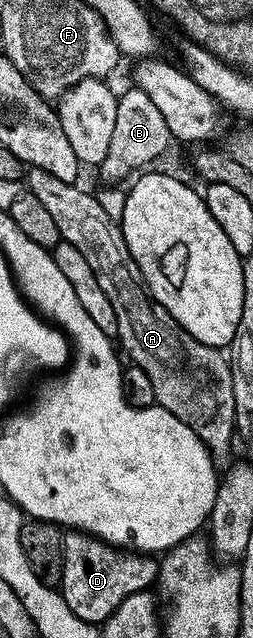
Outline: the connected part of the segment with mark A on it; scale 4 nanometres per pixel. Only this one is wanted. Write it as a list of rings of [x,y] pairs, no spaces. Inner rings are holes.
[[[34,168],[28,169],[25,174],[26,189],[33,195],[37,196],[37,200],[41,200],[48,212],[53,215],[53,221],[57,224],[59,229],[59,236],[62,241],[73,244],[73,248],[77,248],[81,252],[81,256],[85,256],[85,260],[89,260],[89,264],[93,268],[93,272],[97,276],[97,284],[101,284],[101,289],[105,291],[105,296],[109,296],[109,304],[113,304],[113,312],[117,312],[117,342],[120,347],[131,357],[130,361],[134,365],[139,366],[149,375],[149,380],[153,380],[153,392],[155,393],[155,401],[160,406],[164,406],[169,412],[173,412],[173,416],[177,416],[177,420],[181,420],[185,424],[189,424],[189,428],[193,428],[193,432],[197,432],[197,436],[206,444],[207,450],[211,453],[211,457],[216,460],[222,460],[231,450],[231,441],[236,441],[237,427],[235,424],[235,401],[233,400],[233,376],[231,371],[233,369],[232,363],[229,361],[222,349],[217,346],[206,346],[197,340],[193,340],[193,336],[189,336],[189,332],[185,332],[181,328],[181,324],[177,324],[177,320],[173,320],[173,316],[169,316],[169,312],[163,305],[158,302],[154,296],[149,292],[145,276],[141,272],[141,268],[137,268],[137,264],[133,260],[133,256],[129,252],[129,248],[125,244],[125,236],[123,235],[122,225],[116,219],[105,216],[105,208],[101,208],[98,197],[94,193],[86,194],[82,190],[82,185],[74,182],[66,182],[65,180],[57,180],[57,176],[49,176],[49,172],[44,170],[37,170]]]

